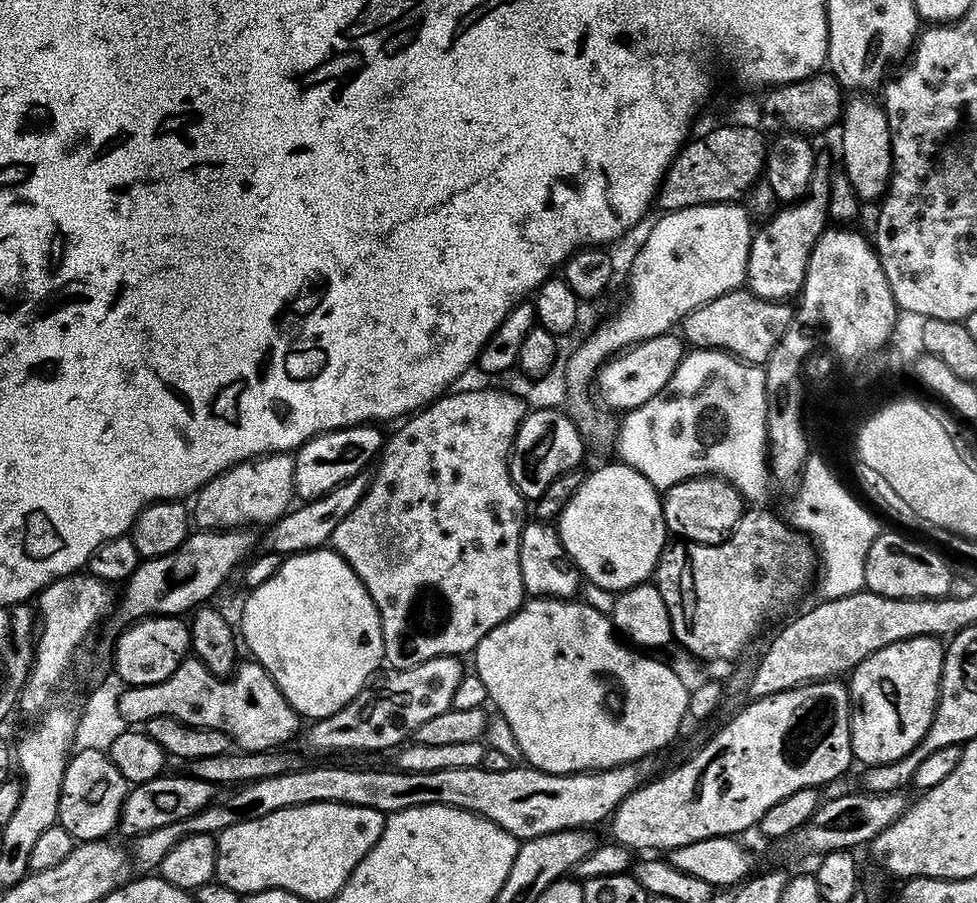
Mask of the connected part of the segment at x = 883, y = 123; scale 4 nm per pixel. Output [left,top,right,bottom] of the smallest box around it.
[840,94,892,202]

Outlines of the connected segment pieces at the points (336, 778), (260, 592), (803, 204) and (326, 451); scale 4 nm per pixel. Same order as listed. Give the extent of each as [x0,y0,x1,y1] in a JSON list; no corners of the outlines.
[[130,754,658,874],[238,547,384,721],[746,156,834,301],[294,423,386,501]]

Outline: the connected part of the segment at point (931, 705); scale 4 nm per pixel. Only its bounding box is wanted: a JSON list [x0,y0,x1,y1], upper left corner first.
[847,636,944,765]

